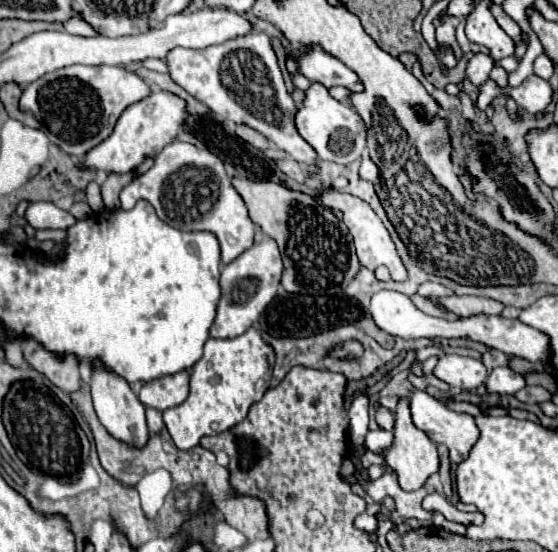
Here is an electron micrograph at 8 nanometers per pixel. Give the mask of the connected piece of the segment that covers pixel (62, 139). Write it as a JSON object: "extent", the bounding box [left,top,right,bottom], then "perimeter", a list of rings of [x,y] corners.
{"extent":[20,65,148,157],"perimeter":[[[70,65],[42,75],[22,89],[20,109],[36,117],[48,139],[64,153],[82,157],[88,149],[104,141],[126,107],[148,95],[148,85],[140,75],[112,65]]]}

